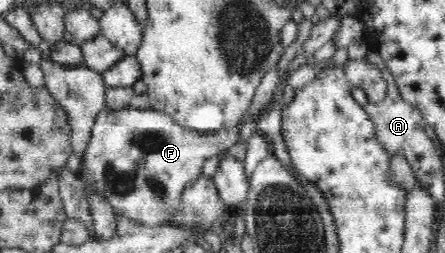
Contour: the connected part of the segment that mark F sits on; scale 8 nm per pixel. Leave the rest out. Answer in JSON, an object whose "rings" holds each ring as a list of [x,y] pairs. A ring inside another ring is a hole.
{"rings":[[[279,65],[262,77],[246,117],[239,124],[217,132],[192,131],[181,127],[171,116],[153,108],[101,110],[95,117],[91,137],[80,159],[79,178],[82,188],[94,189],[96,194],[112,205],[116,215],[124,215],[141,225],[165,225],[179,206],[183,189],[202,175],[205,161],[237,143],[247,121],[257,119],[281,81]]]}

